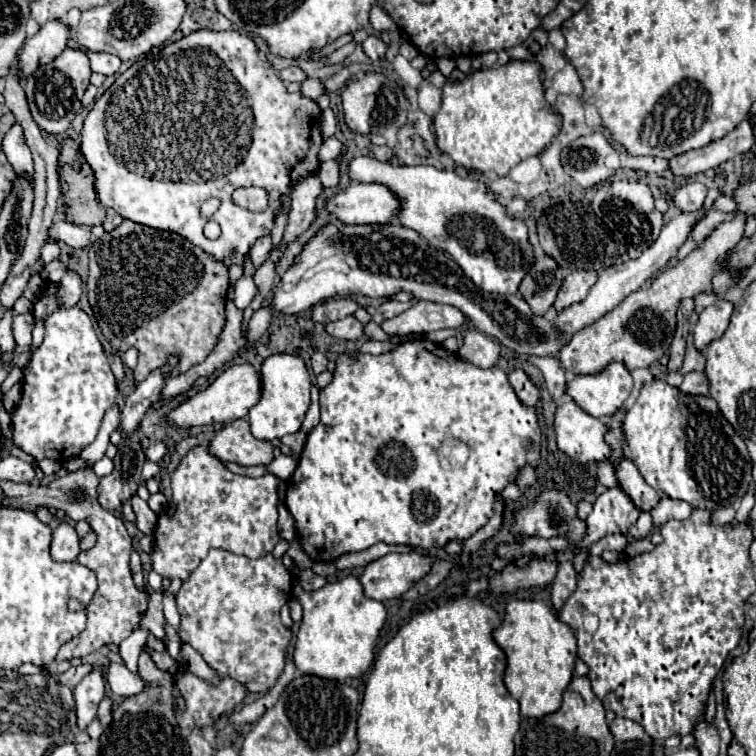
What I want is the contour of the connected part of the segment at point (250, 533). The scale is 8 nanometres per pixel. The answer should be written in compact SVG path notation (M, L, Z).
M208 442L194 446L180 462L180 466L172 472L172 506L158 518L158 526L154 530L154 552L152 552L152 568L164 578L182 578L186 580L192 570L208 556L210 548L222 548L228 552L236 552L248 558L260 558L276 546L278 536L278 506L282 504L282 496L278 492L278 478L268 474L268 478L248 478L242 474L234 474L220 462L216 456L208 452Z

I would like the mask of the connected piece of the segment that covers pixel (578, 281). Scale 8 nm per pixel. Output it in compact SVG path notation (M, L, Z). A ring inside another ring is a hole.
M576 270L570 276L566 276L560 288L560 296L556 296L554 310L562 312L564 308L570 308L572 304L584 300L584 296L588 296L594 282L596 282L596 272L590 270Z

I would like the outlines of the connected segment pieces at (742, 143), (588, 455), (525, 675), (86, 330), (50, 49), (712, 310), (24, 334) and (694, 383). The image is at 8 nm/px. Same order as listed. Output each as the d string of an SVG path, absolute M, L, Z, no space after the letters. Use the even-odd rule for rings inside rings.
M744 120L734 132L724 136L722 140L716 140L706 148L688 150L680 156L670 158L668 162L674 176L696 176L700 172L720 166L726 160L732 160L734 156L750 152L752 146L754 146L754 132L750 122Z
M572 400L558 406L554 416L554 430L558 448L572 460L582 464L608 460L612 462L612 446L606 442L608 426L598 418L586 414Z
M510 600L502 626L494 630L494 640L506 654L508 664L504 670L504 684L518 701L522 716L536 718L556 712L578 660L574 630L560 622L544 602Z
M76 306L66 310L56 310L52 316L46 318L44 342L34 352L28 364L28 374L24 376L24 384L22 384L22 400L12 412L14 444L26 454L34 456L36 460L50 458L50 460L66 462L68 458L78 456L88 444L96 440L104 412L112 408L116 394L118 394L116 378L110 370L108 358L102 350L102 344L94 332L88 314Z
M50 20L48 24L44 24L34 38L26 40L18 56L18 66L24 76L32 74L38 66L54 60L68 46L70 36L72 28L60 20Z
M718 300L716 304L704 308L698 318L698 324L694 328L696 350L704 352L704 348L712 340L718 340L726 332L730 316L732 316L732 302L728 302L728 300Z
M32 314L14 316L12 334L14 334L18 346L30 346L32 344L32 324L34 324L34 316Z
M688 372L684 376L684 382L680 384L680 390L684 394L706 396L708 394L708 378L704 376L704 372Z

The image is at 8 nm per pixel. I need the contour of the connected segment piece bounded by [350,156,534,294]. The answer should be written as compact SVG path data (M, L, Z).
M360 156L350 162L350 178L354 182L386 184L402 200L398 212L398 220L402 222L402 226L416 230L434 248L450 254L452 260L456 260L456 264L478 288L494 294L516 294L520 288L520 280L524 280L524 276L532 270L534 248L528 240L526 222L518 216L510 216L504 204L498 200L498 196L490 192L484 182L472 178L460 178L456 172L436 170L432 166L392 166L368 156Z

